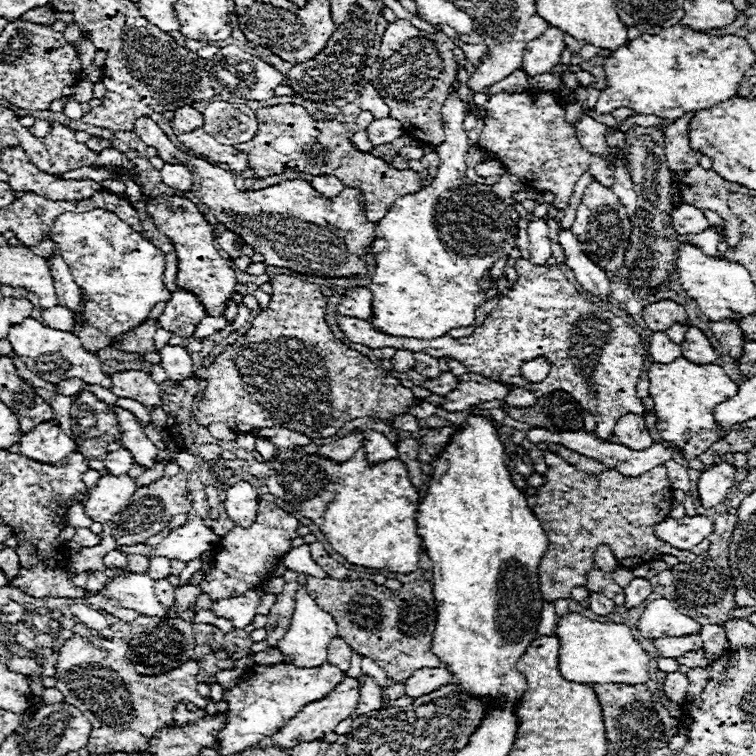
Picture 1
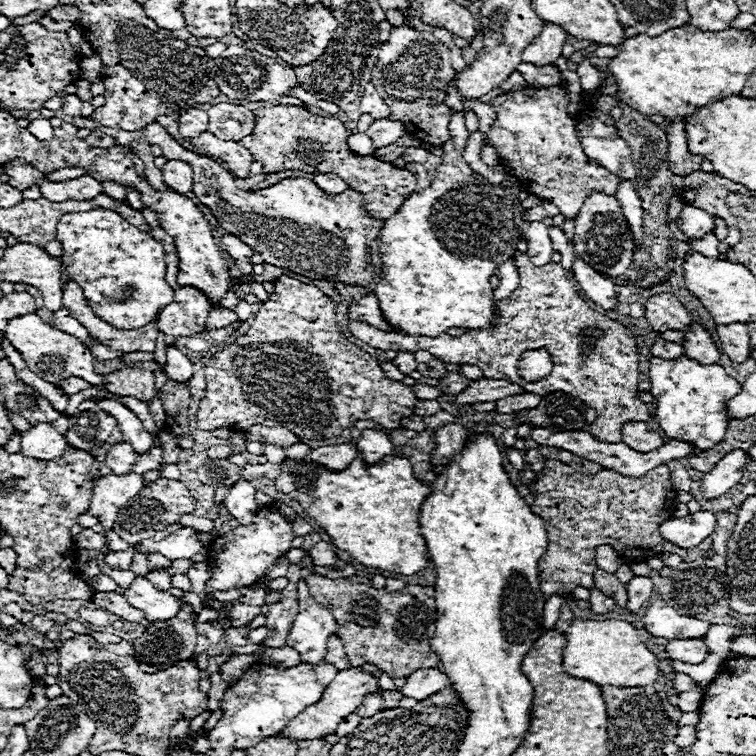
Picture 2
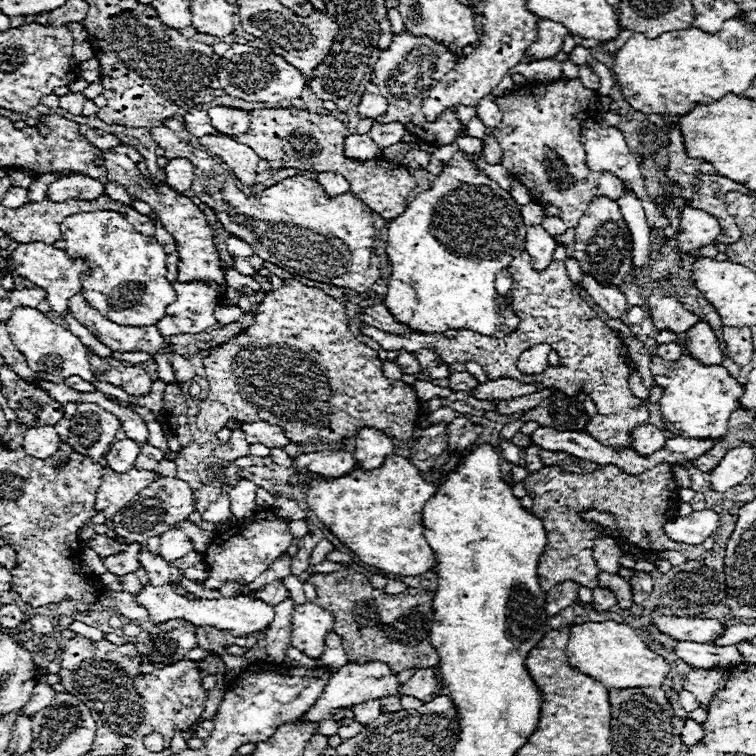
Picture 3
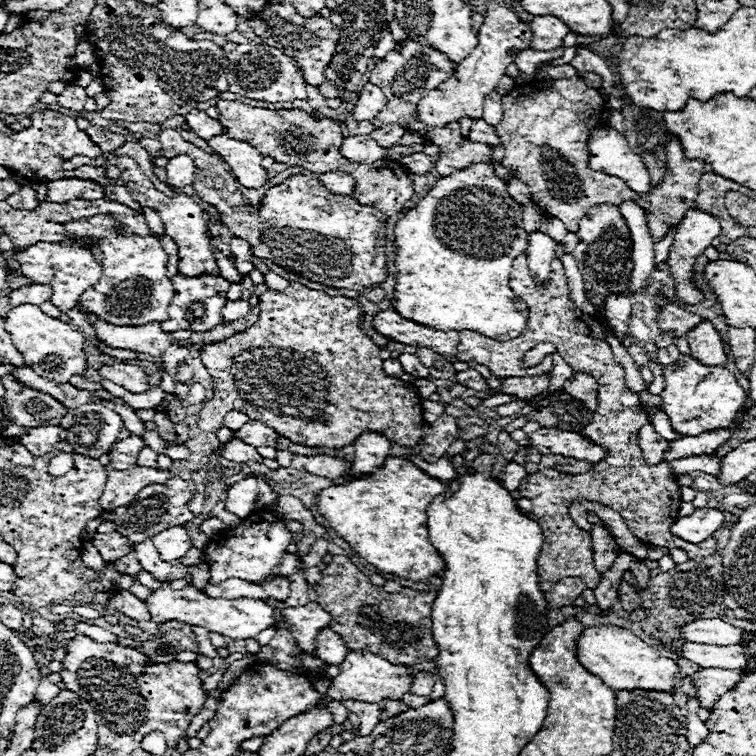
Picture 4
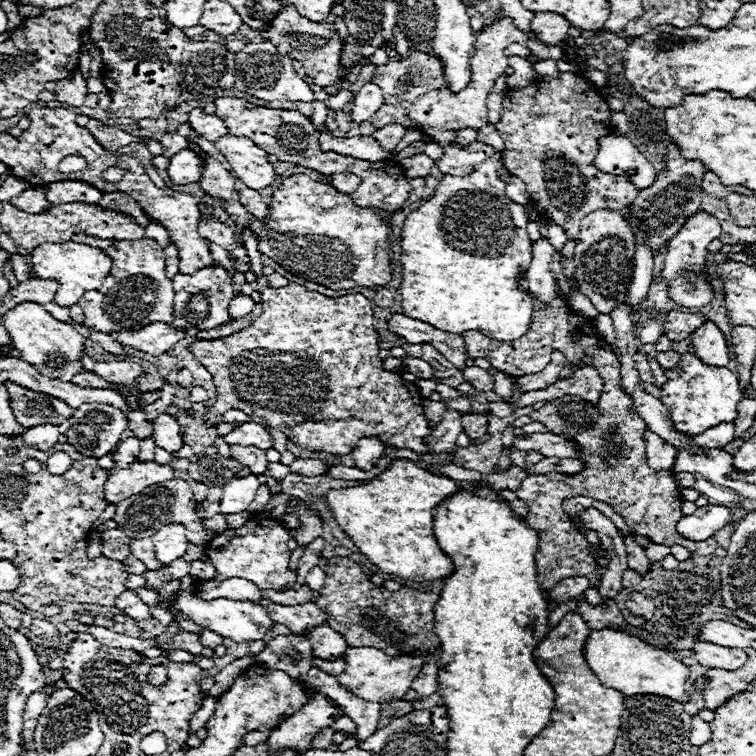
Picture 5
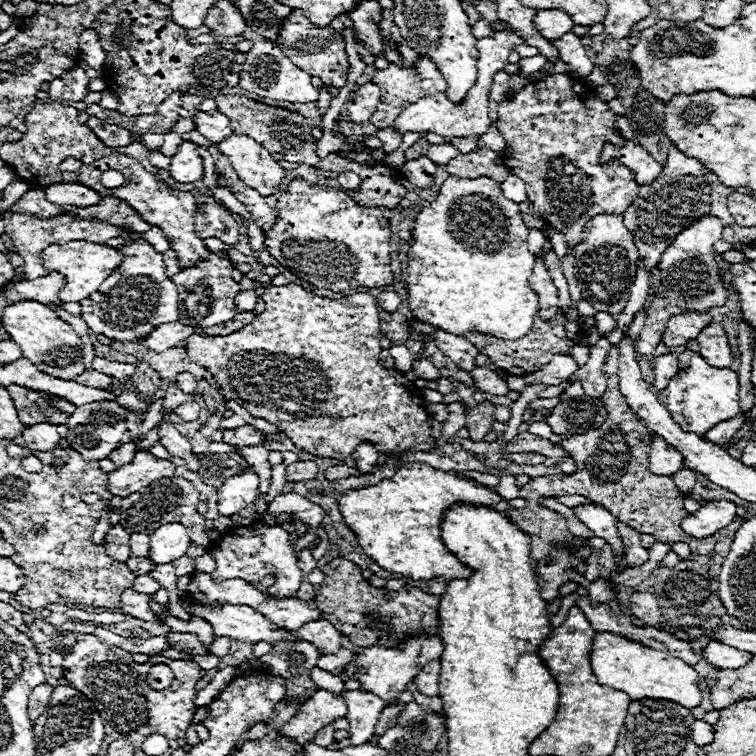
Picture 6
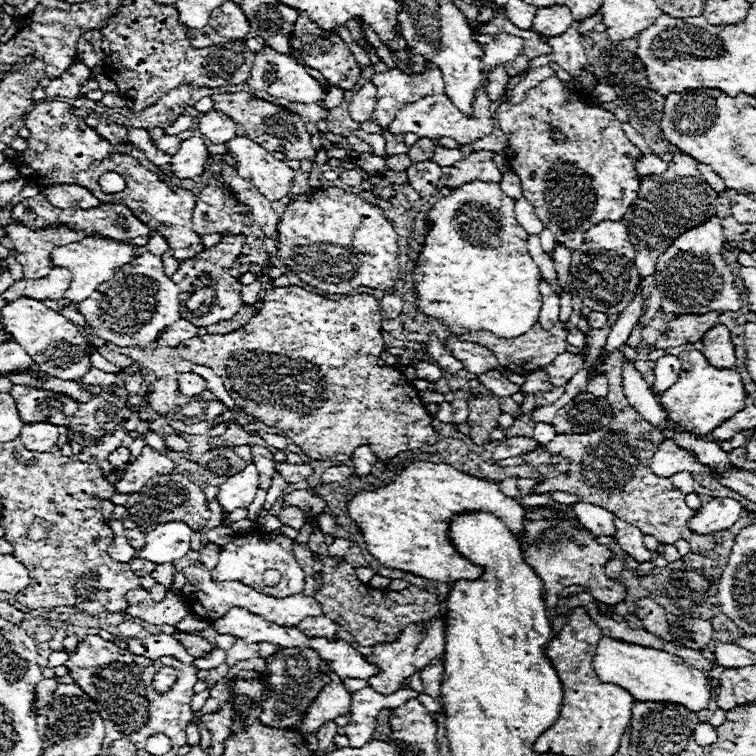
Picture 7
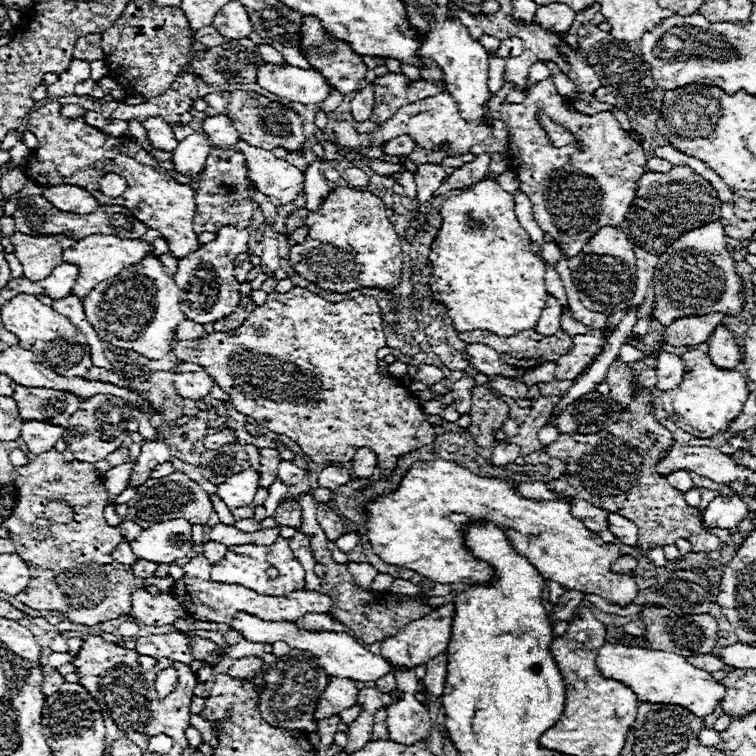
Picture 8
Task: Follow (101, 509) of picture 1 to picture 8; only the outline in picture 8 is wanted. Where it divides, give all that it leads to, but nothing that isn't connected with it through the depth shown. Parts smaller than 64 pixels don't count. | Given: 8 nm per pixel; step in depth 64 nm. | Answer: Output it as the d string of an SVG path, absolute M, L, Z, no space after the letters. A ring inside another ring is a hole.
M160 436L158 442L144 442L142 444L142 454L138 456L138 460L136 460L134 468L132 468L128 486L130 488L142 486L150 478L150 472L156 466L160 466L164 462L170 462L170 460L172 460L172 454L170 454L170 448L168 448L164 436Z

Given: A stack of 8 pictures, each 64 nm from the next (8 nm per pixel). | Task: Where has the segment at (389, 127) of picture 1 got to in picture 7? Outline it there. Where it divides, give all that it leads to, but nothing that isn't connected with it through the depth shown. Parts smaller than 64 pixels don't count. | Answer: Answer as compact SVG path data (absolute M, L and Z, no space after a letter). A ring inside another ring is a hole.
M382 130L382 136L386 138L386 154L406 154L408 146L404 144L404 136L402 134L392 134L388 130Z

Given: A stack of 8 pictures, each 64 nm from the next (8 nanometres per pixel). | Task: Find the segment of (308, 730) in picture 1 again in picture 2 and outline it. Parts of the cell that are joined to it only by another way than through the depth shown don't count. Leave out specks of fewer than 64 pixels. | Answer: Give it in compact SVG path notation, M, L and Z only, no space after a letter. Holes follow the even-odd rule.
M352 668L352 670L338 672L334 682L328 686L326 694L322 694L322 698L314 706L308 706L306 710L302 710L302 714L298 714L294 720L290 720L284 726L284 730L280 732L280 738L314 740L314 738L324 738L326 734L334 734L336 726L340 722L344 722L344 718L348 714L352 714L362 704L364 694L372 692L372 690L380 690L380 686L376 684L376 680L368 672L362 672L362 668Z

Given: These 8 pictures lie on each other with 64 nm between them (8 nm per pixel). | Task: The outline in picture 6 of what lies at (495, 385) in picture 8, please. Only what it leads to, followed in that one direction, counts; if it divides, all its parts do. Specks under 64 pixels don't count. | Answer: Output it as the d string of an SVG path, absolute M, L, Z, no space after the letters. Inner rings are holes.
M474 368L472 372L472 378L476 382L476 388L482 390L482 392L490 392L490 394L496 394L496 396L504 396L508 392L508 384L504 384L496 372L488 370L488 368Z

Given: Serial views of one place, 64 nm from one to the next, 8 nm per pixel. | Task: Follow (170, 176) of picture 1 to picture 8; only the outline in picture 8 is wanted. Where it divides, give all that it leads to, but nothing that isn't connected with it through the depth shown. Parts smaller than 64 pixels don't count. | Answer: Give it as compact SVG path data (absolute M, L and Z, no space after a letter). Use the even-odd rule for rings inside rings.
M190 134L188 138L180 140L178 148L172 152L174 170L182 176L196 176L204 170L206 158L212 146L206 134Z

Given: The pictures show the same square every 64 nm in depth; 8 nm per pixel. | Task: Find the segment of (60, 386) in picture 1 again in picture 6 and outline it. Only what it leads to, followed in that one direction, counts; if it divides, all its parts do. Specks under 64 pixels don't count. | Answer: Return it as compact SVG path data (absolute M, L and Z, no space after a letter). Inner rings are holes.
M86 370L84 374L76 376L76 382L82 384L82 386L92 386L92 388L110 388L112 386L112 378L110 376L104 376L96 370Z

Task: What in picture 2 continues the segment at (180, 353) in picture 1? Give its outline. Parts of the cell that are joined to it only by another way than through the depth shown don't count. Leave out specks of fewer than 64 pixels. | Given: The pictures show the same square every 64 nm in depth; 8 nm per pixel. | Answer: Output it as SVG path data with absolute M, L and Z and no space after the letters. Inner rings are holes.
M168 346L164 370L166 370L168 378L174 378L174 382L186 382L194 374L194 364L176 346Z

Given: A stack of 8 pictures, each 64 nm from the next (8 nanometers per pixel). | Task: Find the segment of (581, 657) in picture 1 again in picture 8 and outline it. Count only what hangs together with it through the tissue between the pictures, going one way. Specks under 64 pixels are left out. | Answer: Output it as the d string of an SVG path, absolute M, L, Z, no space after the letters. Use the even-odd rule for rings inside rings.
M604 642L596 656L596 668L604 678L614 678L626 684L640 702L654 702L654 704L676 704L688 708L696 716L712 714L718 706L720 698L726 694L724 686L716 682L708 672L694 668L686 662L684 656L664 650L648 650L636 646L624 646L618 642Z

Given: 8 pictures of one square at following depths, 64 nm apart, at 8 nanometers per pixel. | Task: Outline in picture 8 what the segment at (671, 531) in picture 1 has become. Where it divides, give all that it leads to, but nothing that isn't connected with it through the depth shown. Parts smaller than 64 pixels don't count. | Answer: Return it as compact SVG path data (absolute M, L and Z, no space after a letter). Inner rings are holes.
M716 496L702 510L704 528L736 528L748 514L748 506L736 496Z

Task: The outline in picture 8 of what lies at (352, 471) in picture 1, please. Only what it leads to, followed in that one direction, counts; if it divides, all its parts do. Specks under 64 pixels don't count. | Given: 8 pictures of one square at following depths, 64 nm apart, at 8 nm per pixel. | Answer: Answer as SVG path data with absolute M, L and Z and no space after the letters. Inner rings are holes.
M432 460L432 462L414 462L404 478L400 480L398 488L390 494L378 496L376 500L364 502L366 510L366 538L374 550L376 556L380 556L382 562L392 566L402 566L408 570L414 570L434 582L440 584L480 584L492 580L492 566L486 562L476 560L462 542L462 528L468 522L488 518L494 520L500 528L504 528L508 540L512 542L514 550L522 554L544 578L548 588L548 600L550 604L558 604L558 598L568 590L580 590L586 594L596 594L604 598L610 604L626 606L636 598L636 582L628 574L612 574L610 564L620 558L620 550L614 544L602 542L602 538L596 532L590 532L580 518L570 516L570 504L562 500L528 500L518 494L516 488L510 486L510 482L500 478L482 478L472 474L470 470L446 462L446 460Z

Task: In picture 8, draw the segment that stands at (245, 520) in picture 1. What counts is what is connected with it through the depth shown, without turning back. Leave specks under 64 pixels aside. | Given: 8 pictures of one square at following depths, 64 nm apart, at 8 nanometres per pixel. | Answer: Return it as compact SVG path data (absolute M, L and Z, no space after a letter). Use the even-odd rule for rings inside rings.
M250 466L244 472L234 474L224 484L220 484L218 496L228 506L228 510L232 512L236 508L250 506L256 490L258 490L258 472Z

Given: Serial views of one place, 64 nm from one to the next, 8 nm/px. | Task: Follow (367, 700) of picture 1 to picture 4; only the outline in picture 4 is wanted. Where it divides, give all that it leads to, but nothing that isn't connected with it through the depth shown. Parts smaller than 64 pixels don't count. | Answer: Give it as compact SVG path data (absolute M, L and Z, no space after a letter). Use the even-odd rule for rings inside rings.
M346 702L346 708L358 716L358 720L360 720L360 726L358 726L360 736L370 734L372 728L380 720L378 704L370 704L370 702Z

